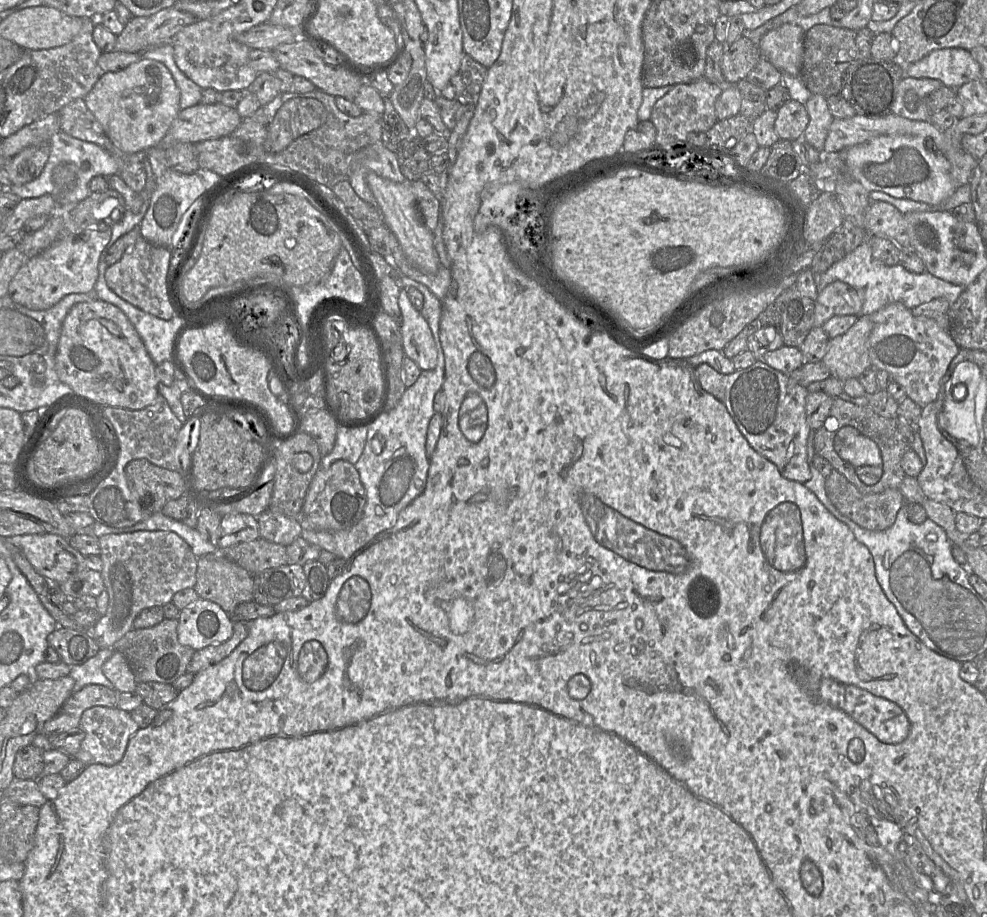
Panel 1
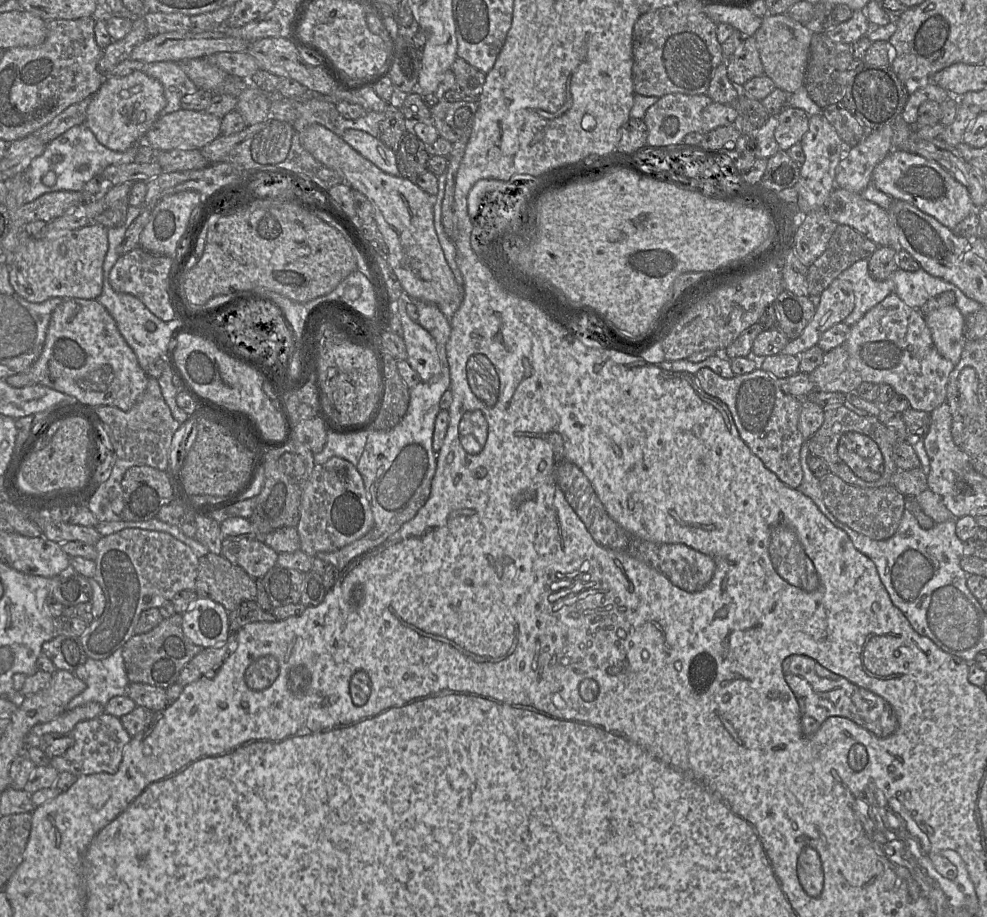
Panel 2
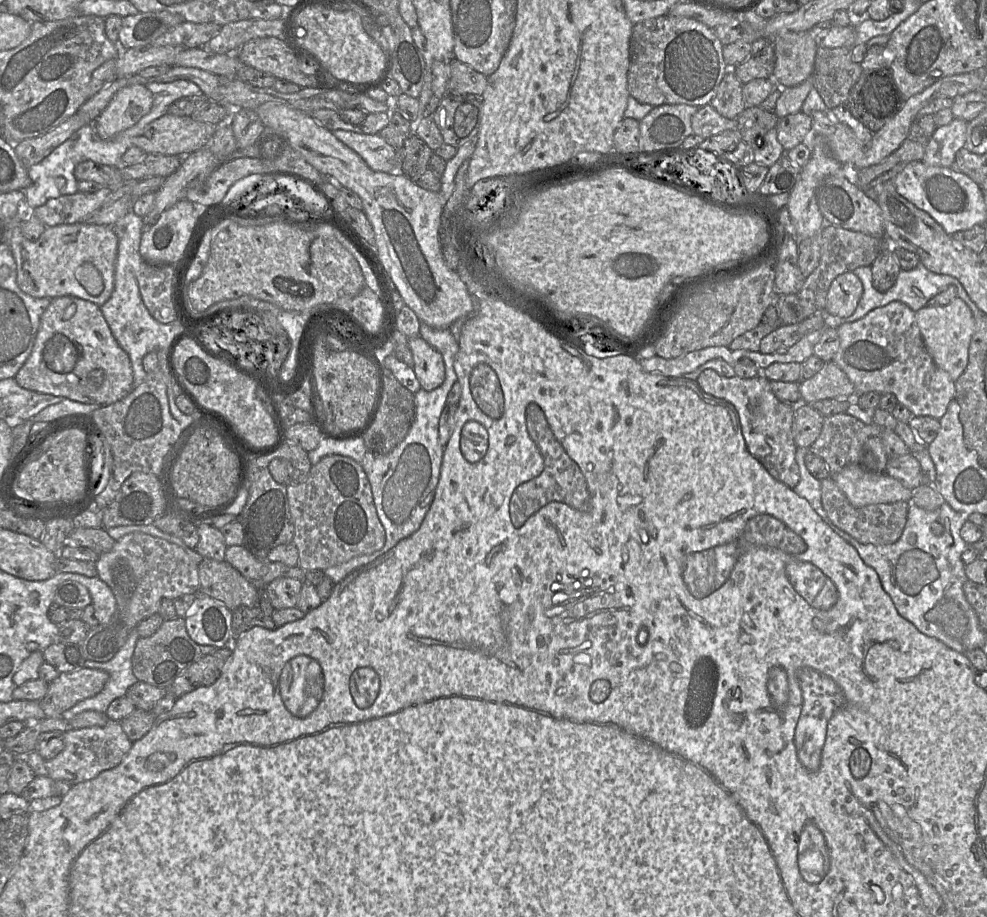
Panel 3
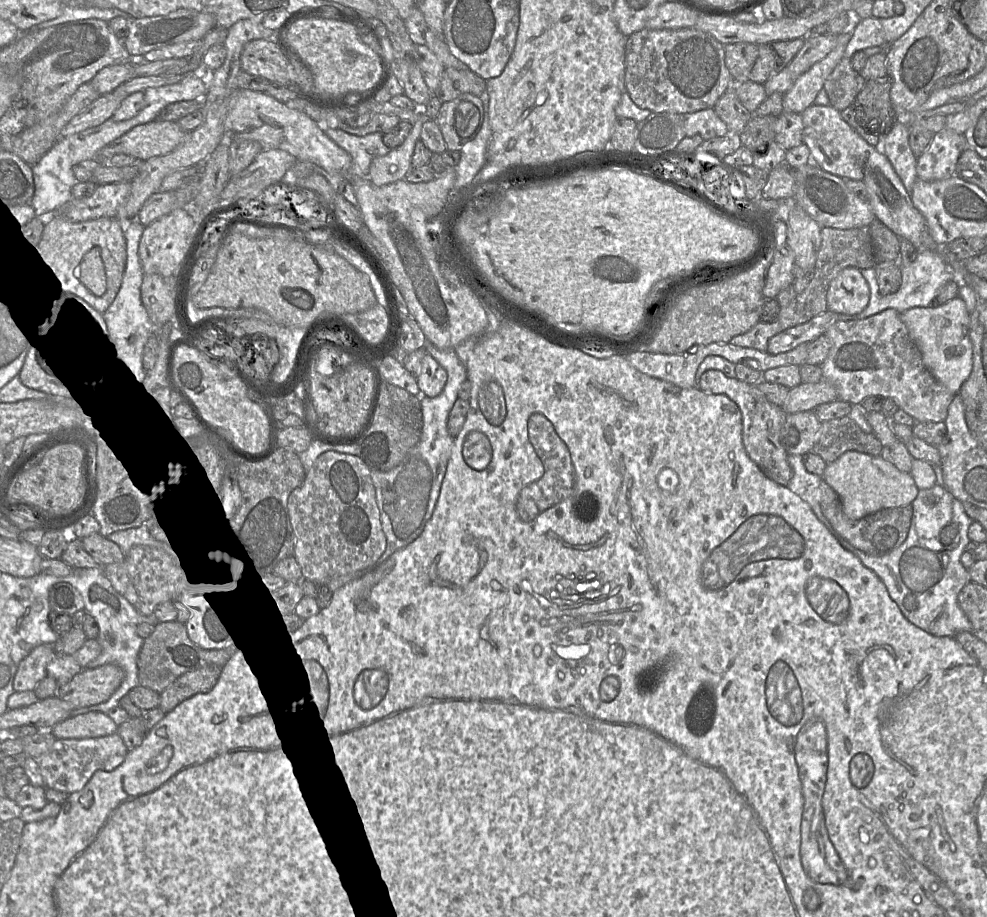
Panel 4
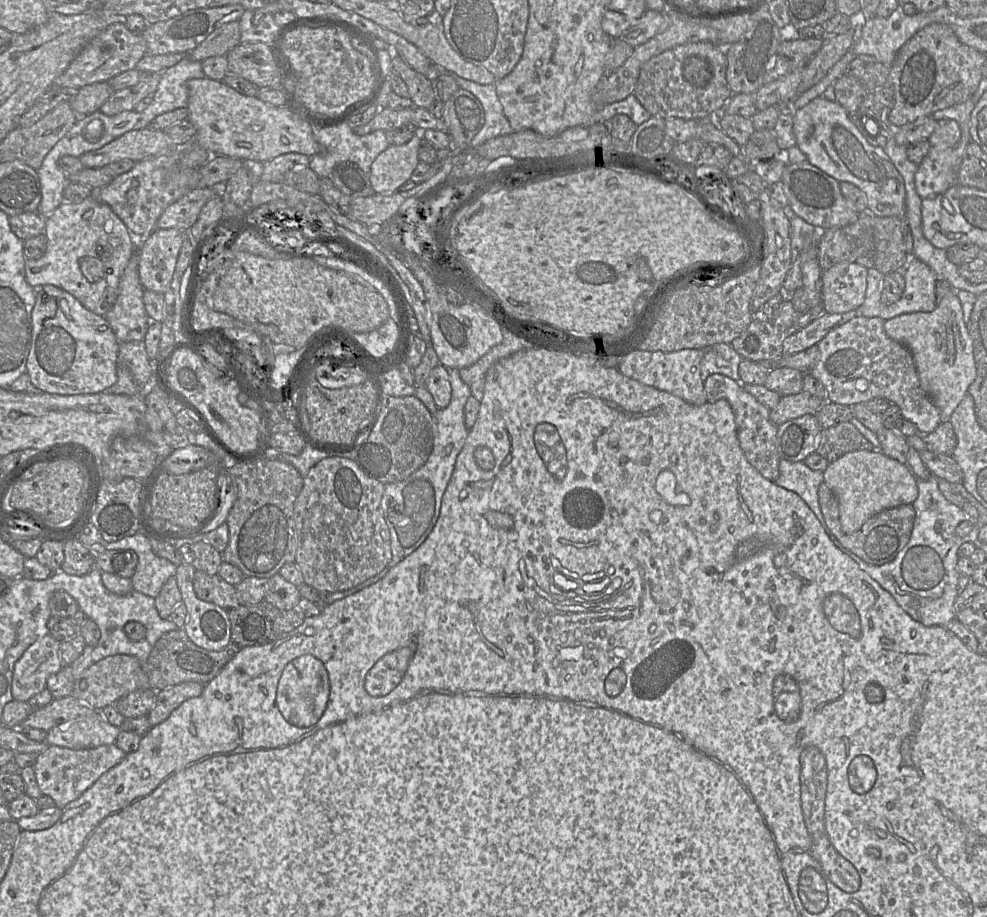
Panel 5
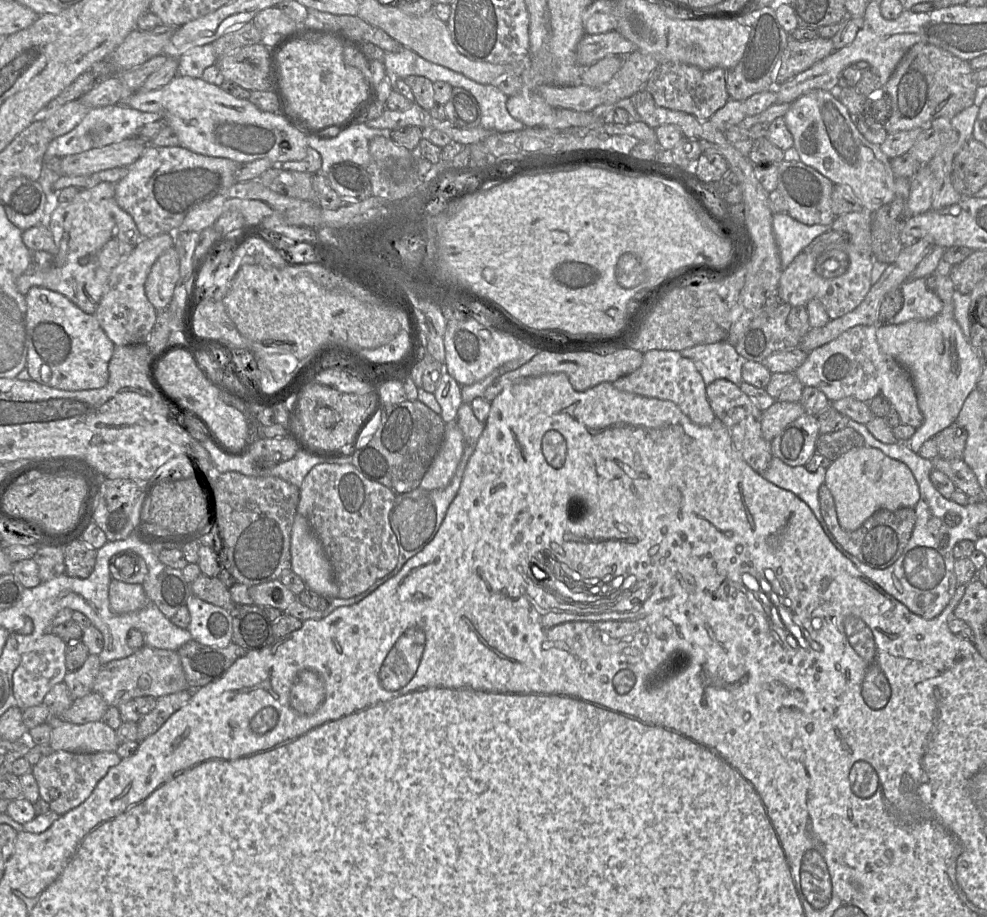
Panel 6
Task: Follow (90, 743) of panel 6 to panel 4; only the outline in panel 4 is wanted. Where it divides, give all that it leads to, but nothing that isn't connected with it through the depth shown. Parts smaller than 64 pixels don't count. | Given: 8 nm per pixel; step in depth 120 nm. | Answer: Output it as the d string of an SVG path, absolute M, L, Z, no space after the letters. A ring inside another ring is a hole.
M88 711L57 723L51 732L56 739L83 739L111 735L117 729L118 725L107 713Z

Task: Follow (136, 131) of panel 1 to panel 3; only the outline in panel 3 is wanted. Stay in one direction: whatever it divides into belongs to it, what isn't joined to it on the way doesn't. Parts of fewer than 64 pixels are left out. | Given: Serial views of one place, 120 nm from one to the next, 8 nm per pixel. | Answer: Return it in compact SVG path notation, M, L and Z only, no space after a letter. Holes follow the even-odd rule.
M131 84L121 88L93 122L97 134L103 140L114 138L148 114L152 105L153 95L146 85Z

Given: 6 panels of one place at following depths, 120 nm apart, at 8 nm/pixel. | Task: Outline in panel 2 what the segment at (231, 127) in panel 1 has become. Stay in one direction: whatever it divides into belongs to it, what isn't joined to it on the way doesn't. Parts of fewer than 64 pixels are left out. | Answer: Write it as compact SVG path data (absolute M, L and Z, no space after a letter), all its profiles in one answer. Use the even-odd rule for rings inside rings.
M180 109L159 116L144 136L144 142L157 151L167 152L174 149L201 149L221 135L222 118L207 111Z

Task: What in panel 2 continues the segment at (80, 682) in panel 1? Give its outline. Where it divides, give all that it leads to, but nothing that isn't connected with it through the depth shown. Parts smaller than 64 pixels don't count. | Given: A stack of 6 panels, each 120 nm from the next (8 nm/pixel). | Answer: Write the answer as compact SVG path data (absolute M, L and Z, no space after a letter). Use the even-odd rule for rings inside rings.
M121 647L101 660L88 657L84 664L73 671L85 682L86 688L67 704L66 710L72 710L88 702L97 702L106 706L111 698L127 693L130 681L122 653Z

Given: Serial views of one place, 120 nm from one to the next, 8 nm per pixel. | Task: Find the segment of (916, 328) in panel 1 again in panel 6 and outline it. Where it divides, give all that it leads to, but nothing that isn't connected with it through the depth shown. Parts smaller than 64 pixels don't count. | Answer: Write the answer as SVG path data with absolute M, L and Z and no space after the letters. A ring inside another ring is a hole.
M855 326L812 350L794 374L804 387L819 389L830 402L852 397L868 403L874 397L882 396L896 410L902 424L918 429L924 422L911 376L896 360L881 351L877 342L877 326Z

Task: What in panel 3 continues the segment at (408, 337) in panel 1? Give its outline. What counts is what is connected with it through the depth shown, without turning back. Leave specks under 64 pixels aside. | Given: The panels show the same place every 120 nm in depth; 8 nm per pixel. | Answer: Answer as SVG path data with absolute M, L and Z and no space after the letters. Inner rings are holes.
M421 336L408 338L412 351L414 372L422 389L432 391L445 380L445 364L441 353L429 345Z

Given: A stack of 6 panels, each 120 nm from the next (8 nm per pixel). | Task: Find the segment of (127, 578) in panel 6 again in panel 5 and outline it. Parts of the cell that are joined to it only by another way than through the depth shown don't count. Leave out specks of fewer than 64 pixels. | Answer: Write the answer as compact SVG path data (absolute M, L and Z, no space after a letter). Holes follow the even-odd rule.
M104 546L88 547L95 564L108 573L124 578L131 578L138 563L138 556L133 550L109 550Z

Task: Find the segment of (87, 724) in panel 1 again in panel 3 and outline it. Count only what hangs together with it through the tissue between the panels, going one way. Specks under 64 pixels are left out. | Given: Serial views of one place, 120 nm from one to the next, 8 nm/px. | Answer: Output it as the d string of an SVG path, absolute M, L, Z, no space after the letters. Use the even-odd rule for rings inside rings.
M109 720L104 726L71 729L63 733L64 749L53 759L45 760L47 775L53 780L66 780L72 785L96 777L120 764L132 747L120 721Z

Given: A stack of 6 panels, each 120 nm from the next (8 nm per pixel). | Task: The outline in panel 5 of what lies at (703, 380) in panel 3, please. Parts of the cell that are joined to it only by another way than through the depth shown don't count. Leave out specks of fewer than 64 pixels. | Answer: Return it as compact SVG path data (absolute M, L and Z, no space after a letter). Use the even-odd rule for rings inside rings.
M712 374L704 381L707 402L725 399L730 404L736 422L740 447L749 461L766 479L774 482L779 475L780 455L777 448L778 426L770 420L770 409L744 390L738 383L722 374Z

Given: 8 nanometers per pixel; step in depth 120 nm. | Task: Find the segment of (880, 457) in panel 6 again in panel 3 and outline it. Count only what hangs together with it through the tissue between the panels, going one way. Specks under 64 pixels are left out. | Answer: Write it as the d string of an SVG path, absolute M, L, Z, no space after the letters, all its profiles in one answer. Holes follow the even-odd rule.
M856 464L847 465L830 476L855 507L900 501L911 503L915 490L887 473L867 472Z

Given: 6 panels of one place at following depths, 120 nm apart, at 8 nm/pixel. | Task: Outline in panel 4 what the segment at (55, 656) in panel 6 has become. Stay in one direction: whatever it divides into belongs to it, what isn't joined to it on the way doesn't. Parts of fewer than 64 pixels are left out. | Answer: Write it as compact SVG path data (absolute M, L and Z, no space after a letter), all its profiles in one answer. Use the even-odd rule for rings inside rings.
M51 644L35 647L19 663L14 678L14 691L34 691L38 683L47 675L46 667L56 655Z

